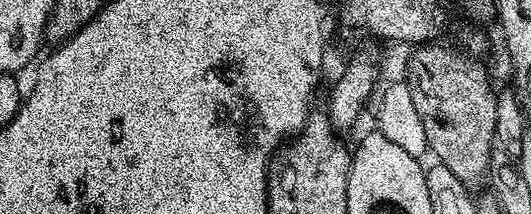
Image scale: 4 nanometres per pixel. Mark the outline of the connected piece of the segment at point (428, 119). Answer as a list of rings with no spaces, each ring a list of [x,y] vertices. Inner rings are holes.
[[[422,44],[411,53],[407,64],[405,82],[409,84],[416,112],[424,124],[424,136],[428,136],[428,150],[435,154],[437,161],[453,172],[456,178],[471,188],[477,188],[487,177],[490,168],[490,153],[496,145],[496,106],[498,95],[490,87],[490,78],[481,66],[481,61],[467,56],[461,49],[449,50],[438,44]]]

